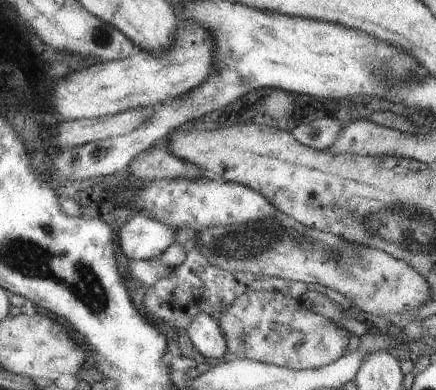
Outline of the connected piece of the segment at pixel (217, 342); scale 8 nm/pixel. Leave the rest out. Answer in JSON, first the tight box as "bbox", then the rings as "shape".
{"bbox":[187,313,226,359],"shape":[[[198,313],[187,328],[194,348],[204,357],[220,359],[226,352],[226,343],[219,321],[210,313]]]}

